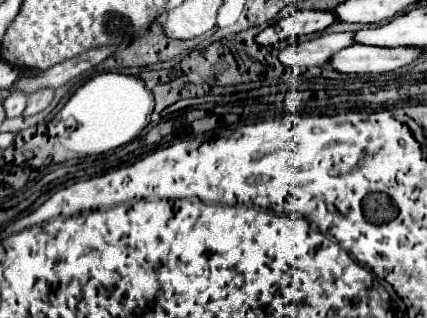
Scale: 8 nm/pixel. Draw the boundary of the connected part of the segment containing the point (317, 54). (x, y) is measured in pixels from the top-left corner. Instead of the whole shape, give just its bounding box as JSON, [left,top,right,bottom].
[280,32,356,70]

